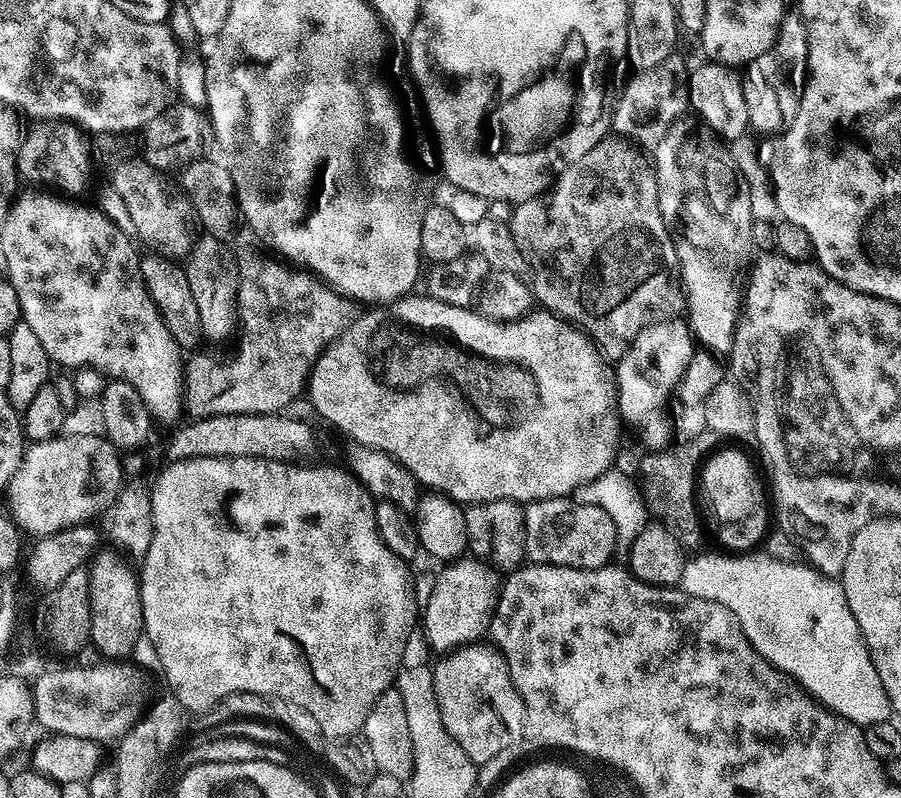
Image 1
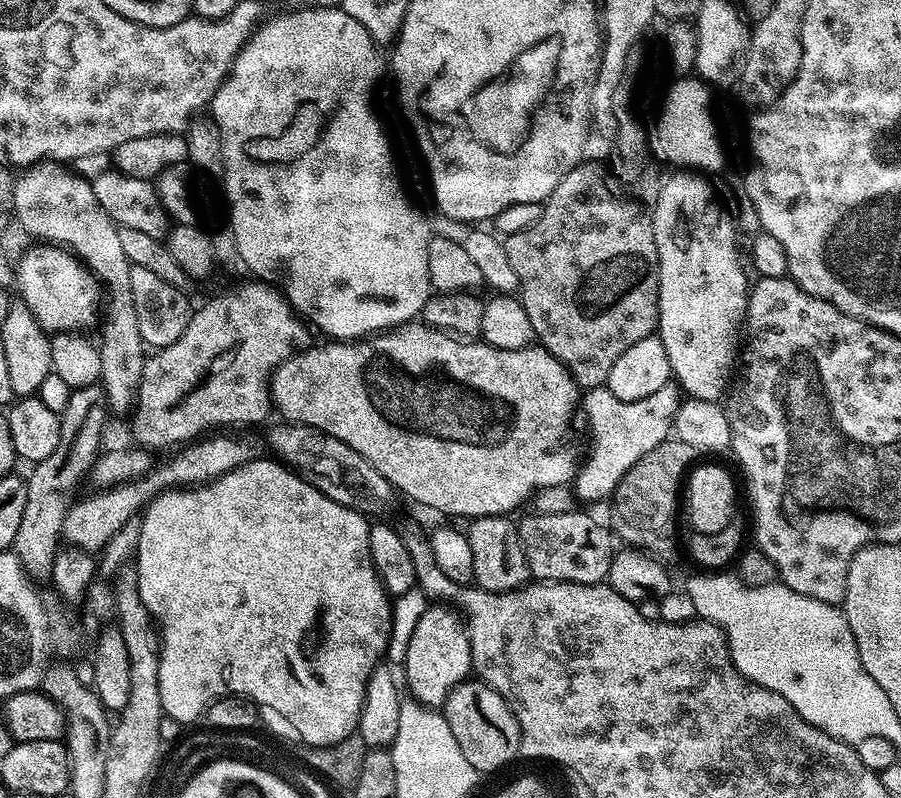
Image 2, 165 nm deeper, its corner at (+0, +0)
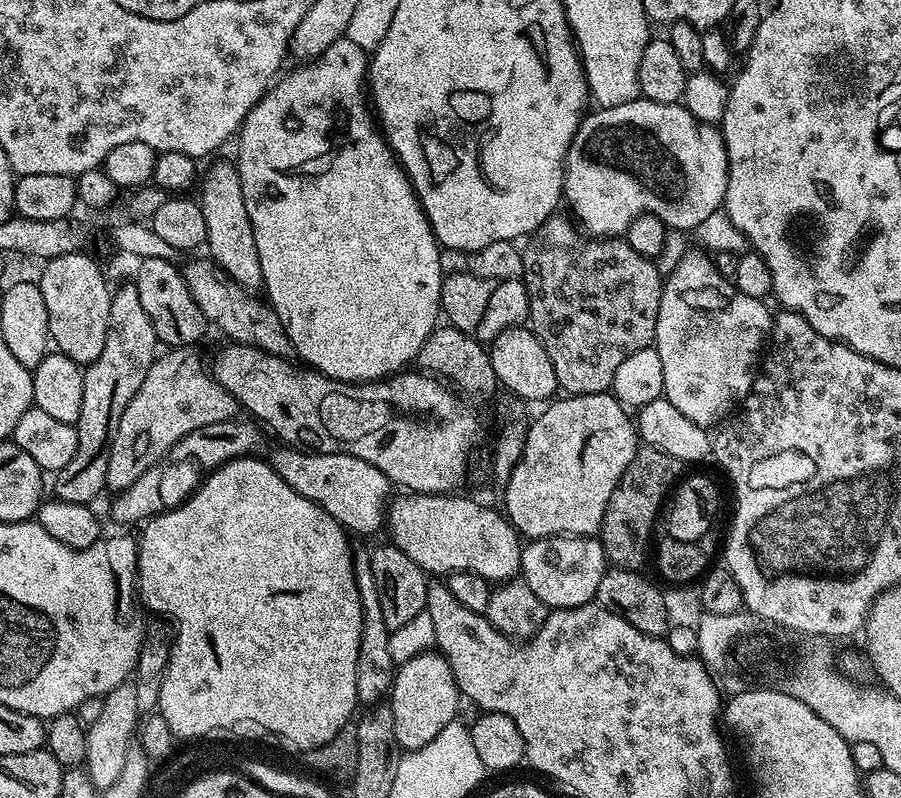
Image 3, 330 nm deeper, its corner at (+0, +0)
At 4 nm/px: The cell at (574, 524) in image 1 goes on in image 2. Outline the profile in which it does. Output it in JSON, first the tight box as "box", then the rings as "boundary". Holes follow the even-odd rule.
{"box":[518,512,614,584],"boundary":[[[536,512],[518,520],[520,541],[526,554],[528,571],[537,581],[565,580],[575,584],[599,584],[607,581],[614,555],[614,536],[607,523],[599,524],[584,512]]]}

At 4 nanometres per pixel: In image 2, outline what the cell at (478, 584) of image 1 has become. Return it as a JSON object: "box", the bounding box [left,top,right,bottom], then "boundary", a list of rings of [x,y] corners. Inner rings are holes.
{"box":[402,607,472,710],"boundary":[[[428,607],[418,626],[414,626],[414,634],[410,634],[402,667],[402,680],[411,699],[417,704],[423,704],[425,708],[436,710],[443,706],[449,694],[469,679],[472,672],[470,640],[463,619],[451,607]]]}

